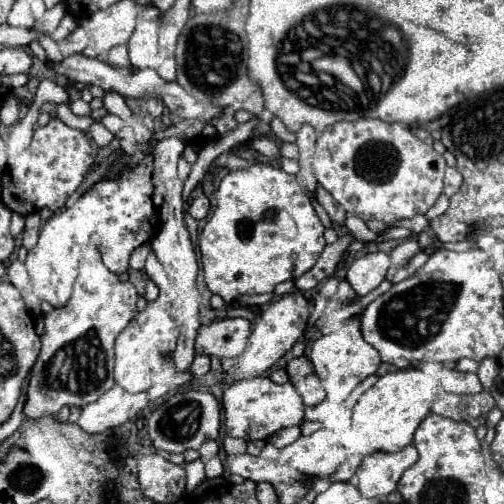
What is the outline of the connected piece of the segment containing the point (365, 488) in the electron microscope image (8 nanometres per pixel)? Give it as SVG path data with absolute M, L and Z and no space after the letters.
M413 444L399 452L375 452L363 458L357 468L357 488L363 498L379 498L395 492L399 478L407 468L417 462L417 450Z

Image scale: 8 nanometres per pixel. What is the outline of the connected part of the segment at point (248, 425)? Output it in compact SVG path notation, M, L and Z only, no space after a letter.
M267 376L241 380L231 384L223 392L223 408L225 408L225 434L233 438L241 438L245 442L265 440L273 432L287 426L303 424L303 402L295 392L293 384L275 384Z

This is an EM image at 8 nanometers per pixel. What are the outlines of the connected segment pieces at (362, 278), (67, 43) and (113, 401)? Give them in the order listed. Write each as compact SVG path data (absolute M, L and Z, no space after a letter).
M369 252L357 260L353 260L351 268L347 270L347 282L353 286L357 296L365 296L375 290L383 280L391 266L391 258L387 252Z
M77 28L75 32L71 32L65 40L61 40L59 42L59 50L61 50L61 54L63 54L63 58L67 58L67 56L73 56L73 54L79 54L79 52L83 52L83 48L87 46L87 32L83 30L83 28Z
M113 386L109 392L105 392L97 402L87 404L81 410L79 426L87 434L103 434L109 428L117 428L137 416L139 410L143 410L149 404L149 398L145 392L141 394L129 394L119 386Z

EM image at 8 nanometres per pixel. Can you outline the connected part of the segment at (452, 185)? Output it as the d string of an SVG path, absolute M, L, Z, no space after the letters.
M447 168L445 170L445 188L443 188L443 192L447 196L453 196L461 188L461 182L463 182L463 178L457 172L457 168Z

